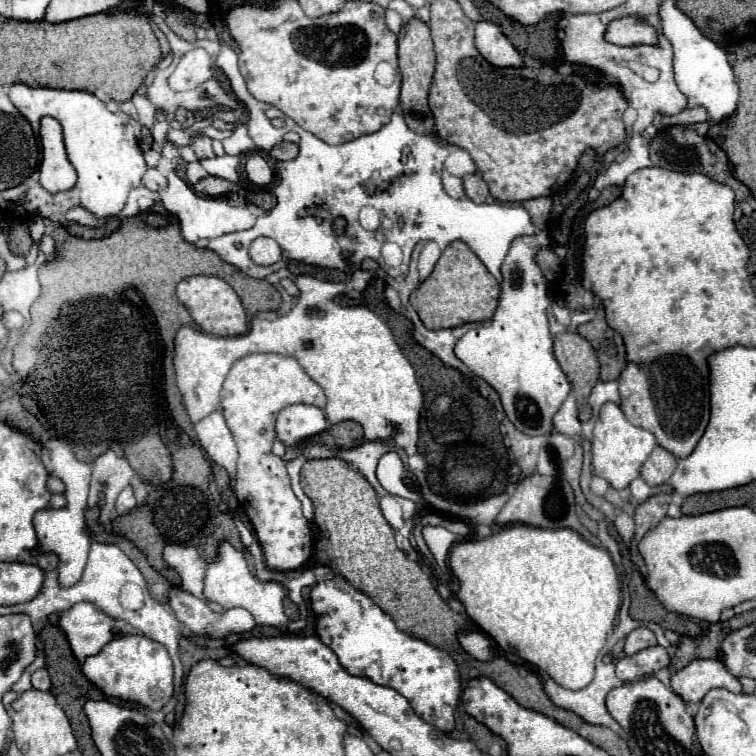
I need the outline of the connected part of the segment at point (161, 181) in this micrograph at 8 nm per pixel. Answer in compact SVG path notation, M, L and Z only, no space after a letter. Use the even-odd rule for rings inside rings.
M147 169L145 175L143 175L143 185L151 191L159 191L167 185L167 179L157 169Z

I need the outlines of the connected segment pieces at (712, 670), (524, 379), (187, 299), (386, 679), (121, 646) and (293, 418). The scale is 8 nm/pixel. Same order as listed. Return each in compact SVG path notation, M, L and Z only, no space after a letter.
M695 659L671 677L671 689L683 697L685 703L699 703L711 689L725 687L731 693L741 693L741 685L719 659Z
M545 229L513 239L501 265L501 295L493 319L477 329L469 329L455 345L455 355L499 393L511 423L527 435L549 433L553 413L571 391L553 355L553 339L547 321L547 309L551 305L549 281L537 265L537 253L549 245L551 239Z
M189 277L177 285L177 297L193 321L211 335L241 335L247 331L247 315L237 293L219 277Z
M343 577L315 583L311 587L311 607L317 617L317 637L333 649L347 673L395 689L433 729L441 733L455 729L453 715L461 695L461 677L455 661L445 651L397 629L393 619L371 597L349 585Z
M117 635L95 657L83 663L83 673L105 695L123 701L141 703L153 711L159 711L173 697L173 661L163 645L143 635Z
M297 403L281 409L275 421L277 439L283 445L295 445L305 437L321 433L325 427L327 421L323 411L315 405L305 405L305 403Z

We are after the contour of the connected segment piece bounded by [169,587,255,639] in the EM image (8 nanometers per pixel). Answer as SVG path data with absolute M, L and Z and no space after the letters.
M171 587L169 605L175 617L201 637L223 639L229 633L243 635L255 627L251 613L247 613L245 609L235 607L223 613L213 613L203 599L187 593L181 587Z

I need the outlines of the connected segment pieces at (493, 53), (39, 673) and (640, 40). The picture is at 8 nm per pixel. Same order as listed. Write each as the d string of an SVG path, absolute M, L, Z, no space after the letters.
M479 21L475 25L475 45L493 67L523 67L523 57L495 23Z
M37 669L31 677L31 683L35 689L41 689L41 691L49 691L51 689L51 679L49 679L49 673L47 669Z
M621 17L613 19L607 25L605 41L619 47L635 47L635 45L657 45L657 29L639 17Z

